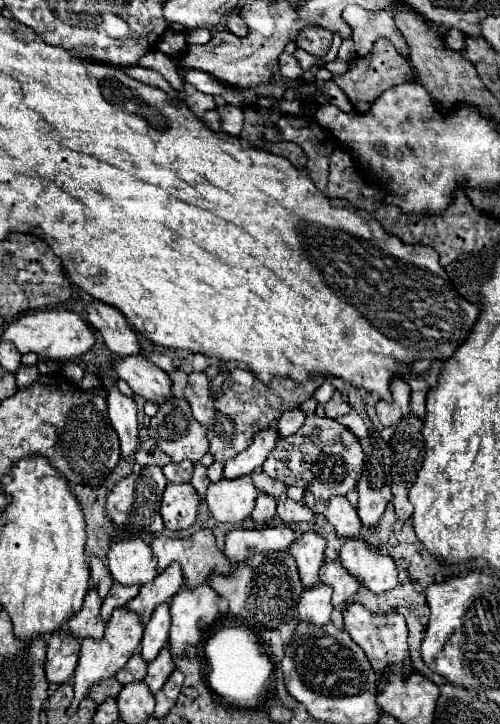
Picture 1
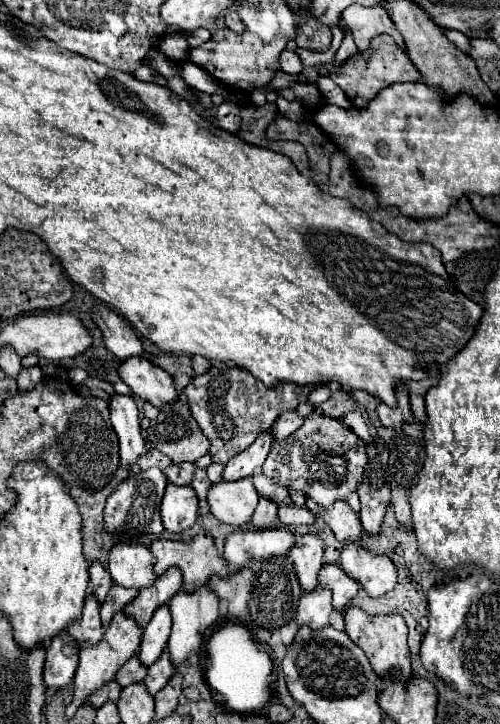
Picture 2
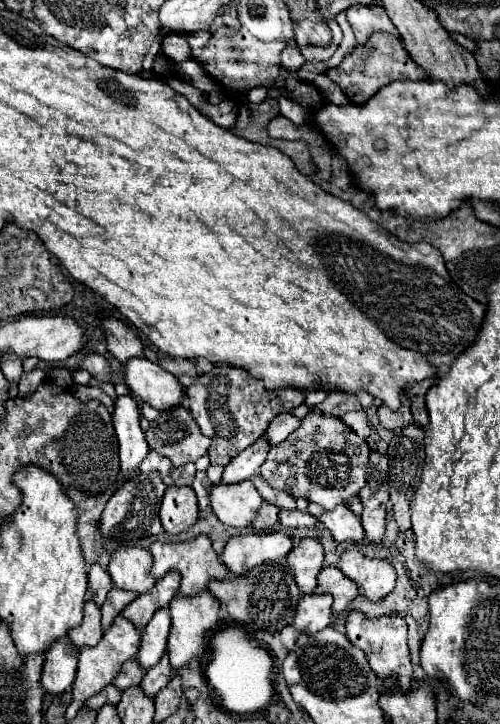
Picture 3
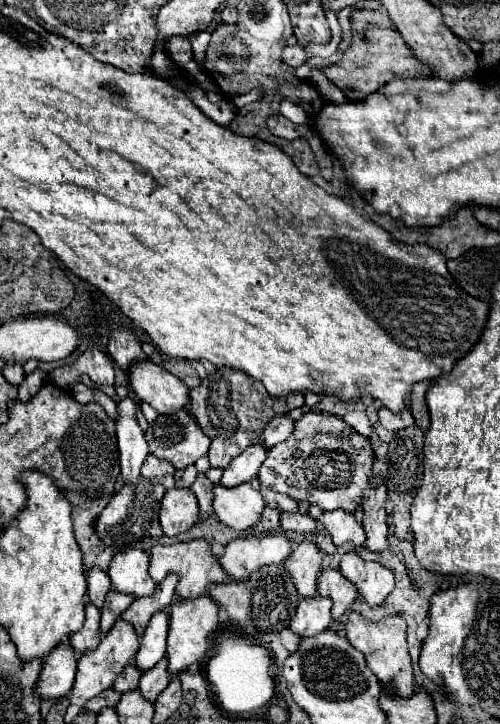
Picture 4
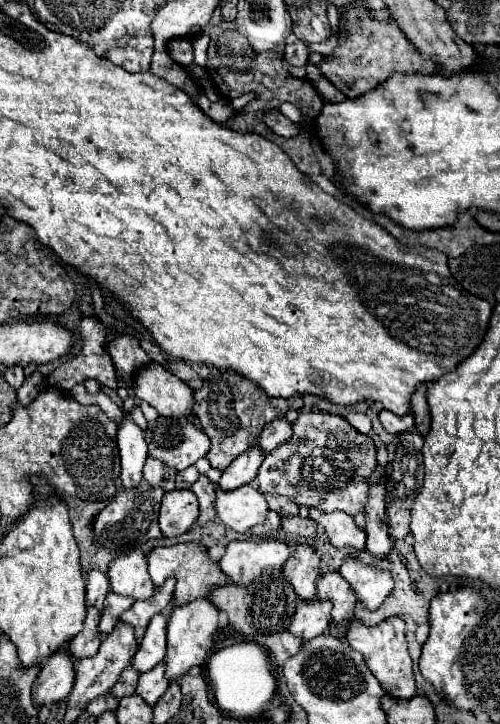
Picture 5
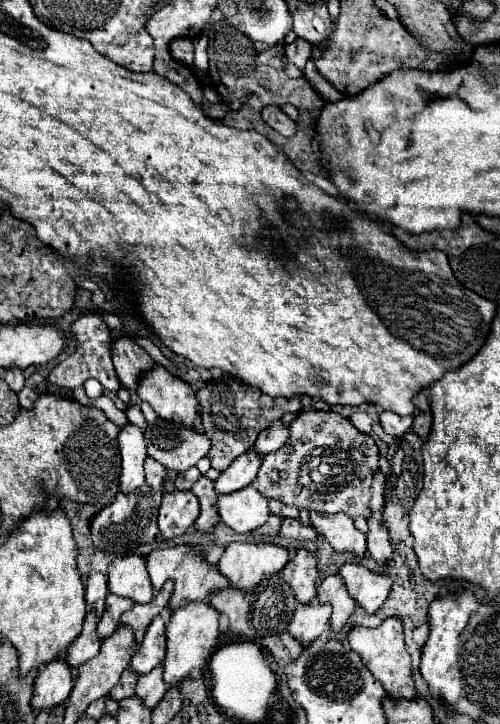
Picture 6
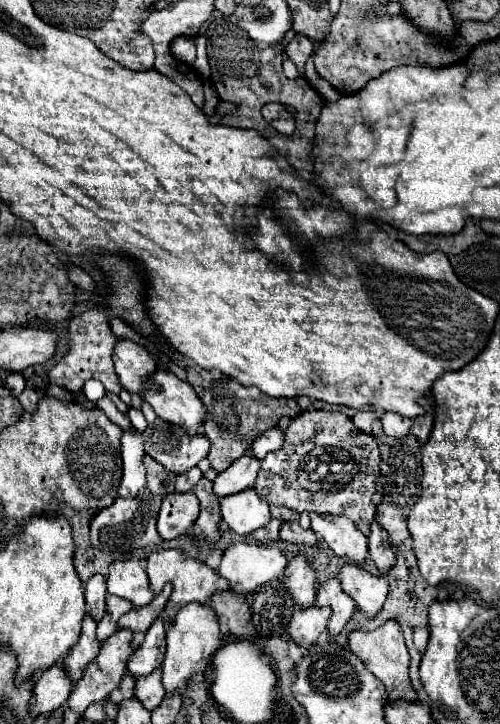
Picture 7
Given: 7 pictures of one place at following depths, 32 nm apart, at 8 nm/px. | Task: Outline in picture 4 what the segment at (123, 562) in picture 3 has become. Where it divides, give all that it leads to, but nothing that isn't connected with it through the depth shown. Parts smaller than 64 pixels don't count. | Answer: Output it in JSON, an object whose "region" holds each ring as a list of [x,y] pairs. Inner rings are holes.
{"region":[[[130,548],[112,558],[108,576],[112,588],[122,594],[132,594],[136,598],[150,596],[156,588],[154,580],[148,574],[148,552]]]}

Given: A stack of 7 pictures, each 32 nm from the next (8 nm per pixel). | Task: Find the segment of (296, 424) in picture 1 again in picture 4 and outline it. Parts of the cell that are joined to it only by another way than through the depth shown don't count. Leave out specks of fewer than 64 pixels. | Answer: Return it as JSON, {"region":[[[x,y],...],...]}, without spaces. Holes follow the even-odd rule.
{"region":[[[286,414],[276,416],[274,420],[270,420],[270,424],[266,424],[266,428],[262,432],[262,444],[266,446],[266,450],[270,450],[276,444],[280,444],[282,440],[290,438],[292,432],[294,432],[294,420],[290,420]]]}

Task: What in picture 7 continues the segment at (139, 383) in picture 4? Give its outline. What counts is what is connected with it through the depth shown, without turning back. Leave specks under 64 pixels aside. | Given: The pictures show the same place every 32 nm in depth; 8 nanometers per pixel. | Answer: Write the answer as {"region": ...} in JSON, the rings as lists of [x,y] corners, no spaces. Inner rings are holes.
{"region":[[[156,370],[152,380],[158,384],[158,390],[150,388],[142,398],[162,420],[180,426],[188,436],[196,436],[206,420],[206,406],[196,390],[188,382],[162,370]]]}

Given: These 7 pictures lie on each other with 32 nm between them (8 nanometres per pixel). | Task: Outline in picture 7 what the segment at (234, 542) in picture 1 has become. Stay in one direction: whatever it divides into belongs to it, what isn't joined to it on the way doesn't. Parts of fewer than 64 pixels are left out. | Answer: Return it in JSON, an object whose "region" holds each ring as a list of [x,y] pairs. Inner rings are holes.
{"region":[[[236,542],[224,552],[218,576],[230,582],[230,590],[234,590],[234,594],[248,596],[262,584],[276,580],[286,566],[286,554],[276,548]]]}

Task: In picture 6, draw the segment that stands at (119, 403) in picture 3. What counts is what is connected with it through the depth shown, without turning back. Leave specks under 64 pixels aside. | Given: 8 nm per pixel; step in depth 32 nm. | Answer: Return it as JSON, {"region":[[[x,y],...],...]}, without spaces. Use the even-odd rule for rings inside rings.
{"region":[[[134,424],[122,428],[118,436],[120,456],[122,456],[122,476],[120,476],[120,492],[130,494],[138,490],[144,480],[144,458],[146,458],[146,442]]]}

